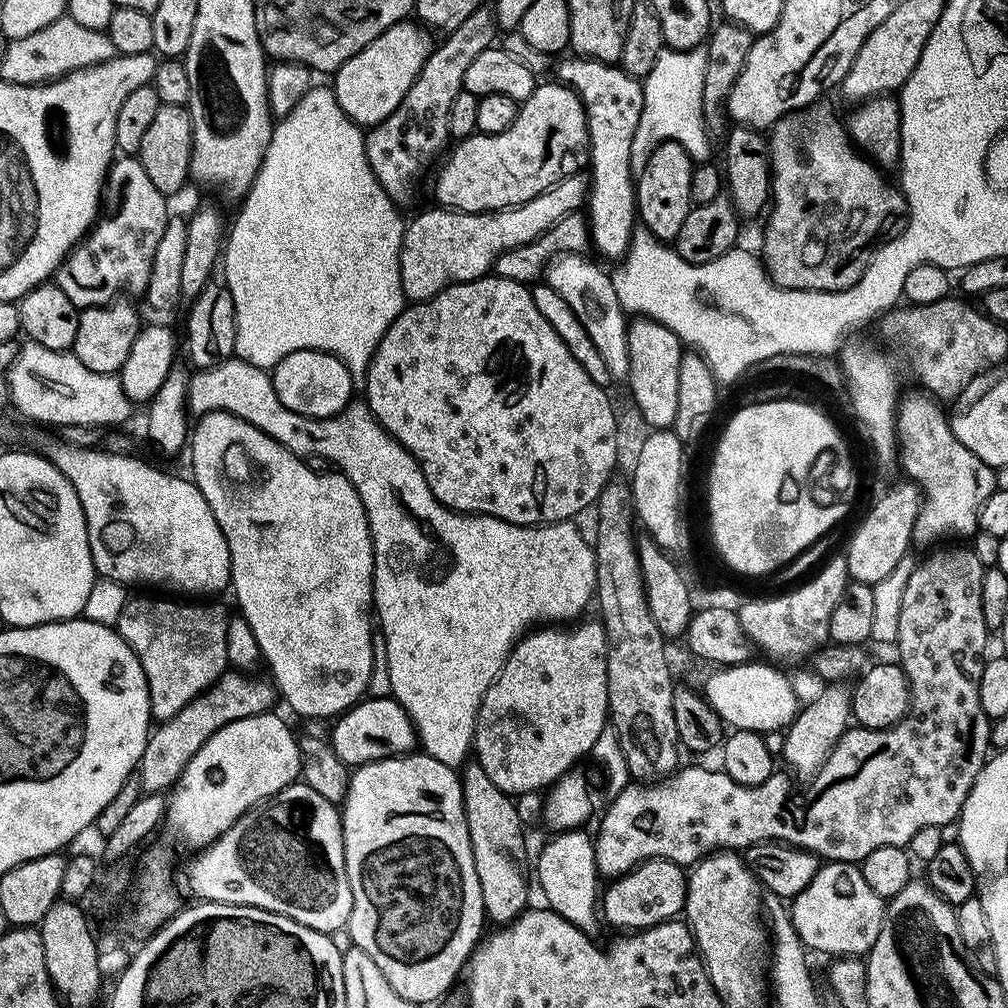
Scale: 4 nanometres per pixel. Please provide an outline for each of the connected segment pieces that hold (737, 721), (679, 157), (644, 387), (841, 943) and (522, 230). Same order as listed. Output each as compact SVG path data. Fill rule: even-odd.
M756 663L717 667L709 674L702 695L723 723L733 729L745 728L761 734L787 729L798 711L796 692L778 669L771 668L776 666Z
M662 140L652 153L645 155L644 164L635 177L639 221L663 242L675 241L682 222L686 222L686 214L694 207L690 194L693 167L694 157L677 140Z
M636 318L628 326L628 349L630 370L626 384L627 387L632 387L632 396L640 407L641 418L649 424L649 429L671 429L678 414L678 374L682 341L656 320Z
M841 860L821 863L810 886L795 896L790 904L790 915L794 930L800 936L800 941L805 949L816 952L825 952L828 958L841 956L863 957L872 949L874 942L878 942L878 934L884 929L886 919L885 897L874 894L866 878L862 878L859 867L856 864L847 864Z
M569 173L560 181L552 184L542 194L530 198L530 202L520 204L516 208L503 208L501 212L462 212L445 210L440 206L432 206L429 212L416 216L407 225L404 241L400 247L400 277L404 287L404 295L409 301L419 302L437 296L449 284L461 284L467 280L478 280L493 271L497 258L505 249L522 247L539 239L547 229L571 212L579 211L586 202L591 189L591 179L587 173Z

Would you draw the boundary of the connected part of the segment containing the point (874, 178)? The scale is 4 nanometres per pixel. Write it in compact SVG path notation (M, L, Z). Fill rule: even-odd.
M803 115L785 116L770 132L771 197L762 263L772 283L778 287L807 292L841 292L860 277L861 269L858 264L856 268L852 259L859 252L867 253L877 243L876 235L883 230L884 223L899 208L901 211L906 201L903 191L893 181L892 185L867 155L858 151L841 121L839 124L836 120L808 120L804 124L800 116Z

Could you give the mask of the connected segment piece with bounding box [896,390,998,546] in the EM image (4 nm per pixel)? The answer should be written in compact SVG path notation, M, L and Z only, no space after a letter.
M927 390L905 391L898 401L896 413L896 435L898 437L898 456L907 476L917 487L920 487L922 501L920 512L914 522L912 544L926 546L943 536L971 537L977 531L980 519L980 507L988 497L997 491L995 469L982 462L973 452L966 450L952 433L952 426L947 415L940 413L941 401Z

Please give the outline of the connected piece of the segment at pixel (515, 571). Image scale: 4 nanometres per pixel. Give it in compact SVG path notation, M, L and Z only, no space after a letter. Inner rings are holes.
M233 358L226 363L219 364L214 368L199 369L191 375L188 385L189 411L196 416L208 412L229 412L246 422L250 422L256 429L262 430L268 437L274 438L284 448L295 452L301 458L312 458L308 456L322 456L326 460L333 460L335 467L345 478L356 487L359 500L363 504L364 513L367 515L368 528L371 530L371 542L374 546L388 544L388 564L396 568L396 600L377 599L374 604L374 616L378 621L378 628L384 631L384 652L377 651L374 656L372 673L368 679L367 691L372 696L391 695L408 712L412 724L416 728L418 744L428 755L438 758L446 766L456 768L463 765L464 759L469 759L474 748L474 737L476 734L476 715L480 709L480 703L484 697L484 691L495 680L500 668L508 659L513 644L525 635L537 622L548 622L551 616L564 616L567 612L580 612L588 603L593 603L596 594L596 550L595 547L575 528L572 520L557 520L554 524L543 526L521 526L511 524L505 520L499 520L496 516L481 516L479 514L465 514L454 512L447 508L438 497L430 490L426 482L424 472L420 469L420 461L416 460L400 445L391 434L374 418L367 403L350 402L338 413L338 415L327 416L325 419L314 419L312 417L298 414L288 407L282 406L277 392L273 388L272 377L267 371L253 364L247 364L242 359Z

